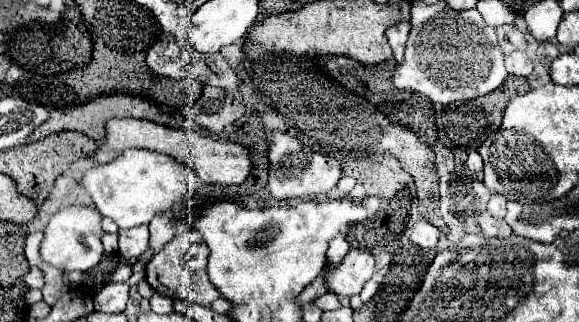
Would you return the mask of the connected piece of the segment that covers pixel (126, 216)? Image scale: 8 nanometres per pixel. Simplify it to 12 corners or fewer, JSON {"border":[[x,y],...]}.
{"border":[[135,148],[81,184],[119,228],[149,224],[187,198],[195,172]]}

